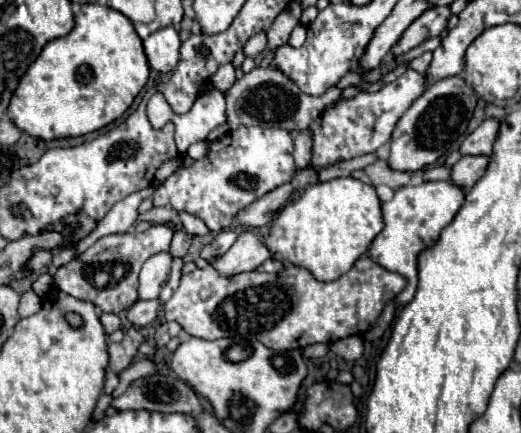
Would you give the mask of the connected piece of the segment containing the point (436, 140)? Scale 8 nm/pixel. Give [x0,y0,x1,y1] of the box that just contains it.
[388,76,476,172]

